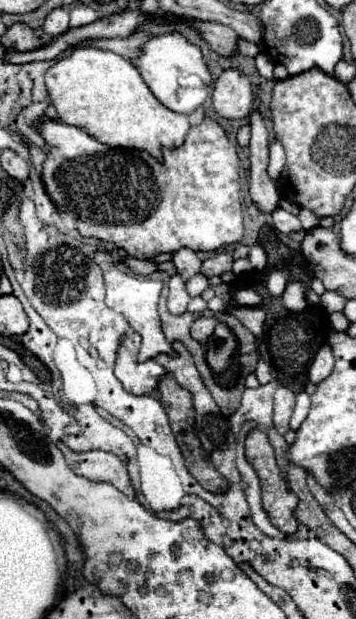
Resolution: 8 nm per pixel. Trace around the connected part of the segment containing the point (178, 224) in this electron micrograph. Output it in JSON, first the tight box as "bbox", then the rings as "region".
{"bbox":[41,117,243,259],"region":[[[205,117],[197,127],[191,127],[181,147],[163,149],[163,163],[147,151],[113,149],[87,131],[61,121],[47,121],[47,125],[41,125],[41,135],[51,147],[43,163],[45,189],[61,213],[75,217],[77,231],[83,237],[111,241],[137,259],[173,253],[181,247],[211,253],[241,241],[243,207],[239,191],[239,157],[235,143],[229,141],[215,119]]]}

